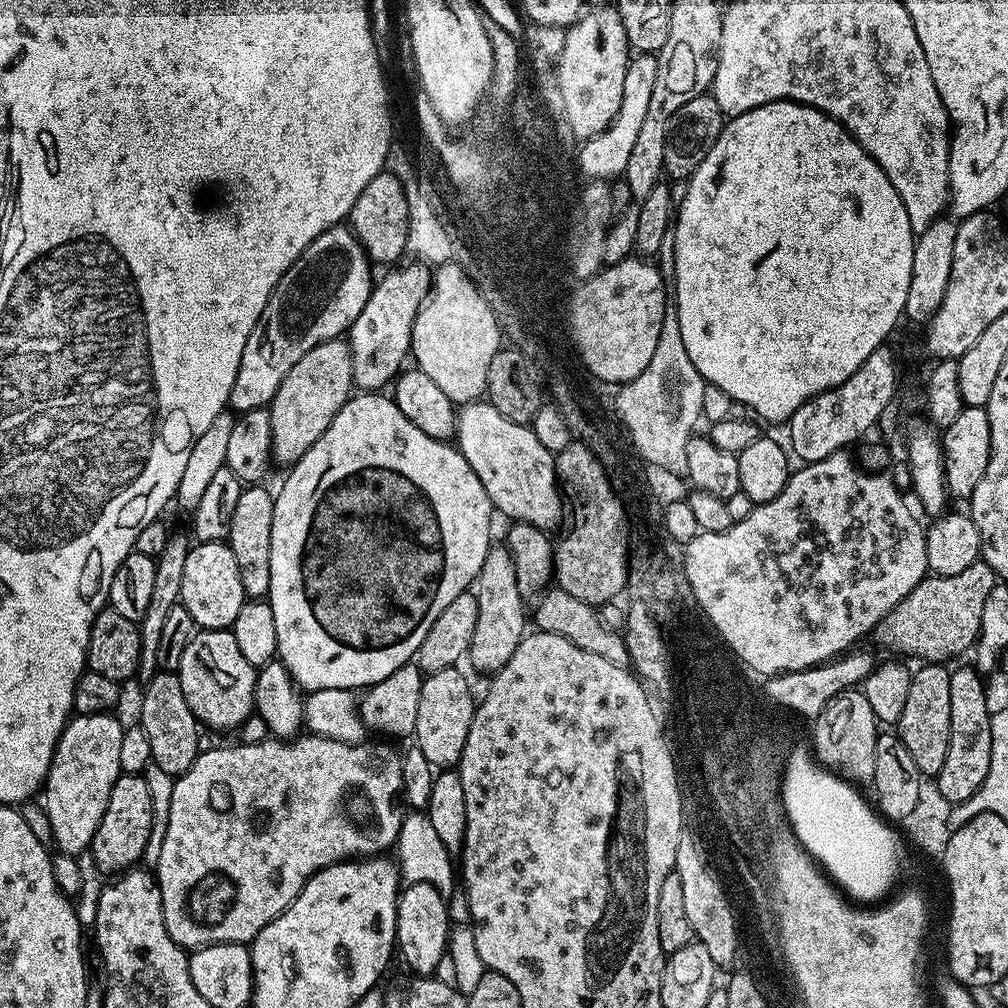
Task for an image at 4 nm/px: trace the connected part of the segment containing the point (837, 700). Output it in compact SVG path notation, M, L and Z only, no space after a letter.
M849 690L837 694L825 706L822 714L816 716L811 728L811 751L825 769L835 770L853 781L870 782L874 778L874 750L878 750L878 721L874 718L874 710L870 710L870 702L866 702L863 691Z

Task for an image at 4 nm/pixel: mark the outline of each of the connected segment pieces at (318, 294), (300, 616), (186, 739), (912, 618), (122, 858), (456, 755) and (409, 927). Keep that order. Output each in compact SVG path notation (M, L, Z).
M337 226L316 236L294 266L282 274L278 286L270 294L264 316L254 326L250 338L246 338L246 350L242 350L242 362L238 366L238 378L234 378L234 386L230 390L228 408L239 414L271 405L278 386L282 386L282 378L290 374L290 366L294 366L302 354L314 350L314 346L322 342L343 337L366 306L374 285L372 271L373 265L351 227Z
M356 394L348 399L342 410L338 410L334 422L330 422L326 434L322 434L322 438L318 438L318 442L314 442L314 446L310 446L310 450L306 450L306 454L302 454L302 458L287 469L288 477L280 493L277 491L274 496L274 526L270 530L270 590L266 599L274 610L278 659L288 667L297 685L309 693L323 688L367 690L409 663L415 657L418 646L422 646L426 630L434 626L434 618L438 618L438 614L442 614L442 610L446 610L446 606L450 606L458 594L473 587L493 543L492 503L482 482L478 482L478 474L470 470L470 462L466 462L459 447L430 438L430 434L422 434L418 426L414 426L410 418L396 408L395 399L379 400L376 396Z
M157 670L143 685L144 697L140 700L140 720L138 726L146 730L146 739L150 742L152 763L173 778L186 774L194 766L202 751L200 745L201 725L182 694L182 682L172 670Z
M984 559L975 560L966 570L961 570L958 574L949 576L938 576L929 574L925 576L882 622L874 630L874 637L884 648L893 648L896 652L905 652L908 656L917 656L920 662L929 664L944 664L952 660L955 656L960 656L964 651L971 649L980 638L980 619L982 610L986 606L986 598L990 598L990 590L998 583L996 571L986 563Z
M122 774L110 790L110 802L106 802L106 814L98 822L98 830L90 849L94 862L104 874L119 874L143 861L143 852L150 839L152 804L149 787L143 774Z
M455 667L432 672L422 682L413 737L415 747L422 750L434 768L452 768L459 763L473 720L476 700L472 698L467 678L460 671Z
M414 882L401 891L396 904L396 948L416 976L432 976L440 963L445 963L450 948L448 900L430 882Z

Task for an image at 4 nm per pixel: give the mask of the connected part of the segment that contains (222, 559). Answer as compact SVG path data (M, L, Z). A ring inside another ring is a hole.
M196 542L189 547L182 574L180 603L190 610L190 618L194 618L197 629L231 629L234 618L238 618L238 610L242 610L246 603L246 597L242 578L238 578L238 565L227 542Z

